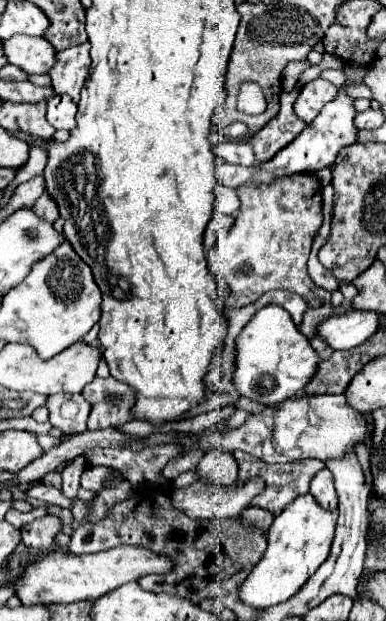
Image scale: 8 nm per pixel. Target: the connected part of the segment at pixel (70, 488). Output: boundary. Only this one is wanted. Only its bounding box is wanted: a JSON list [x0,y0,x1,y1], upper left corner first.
[61,458,87,498]

